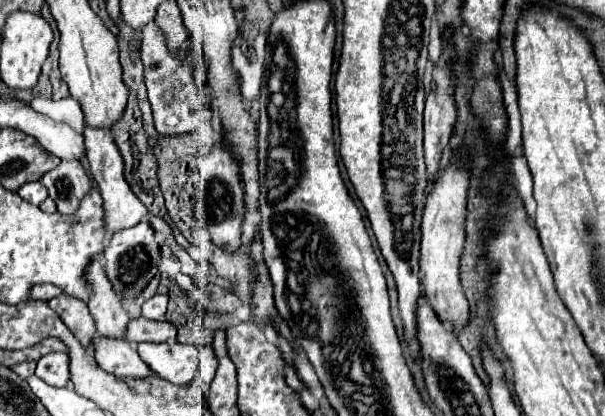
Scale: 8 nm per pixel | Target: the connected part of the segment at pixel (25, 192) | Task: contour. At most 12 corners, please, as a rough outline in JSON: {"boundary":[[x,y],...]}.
{"boundary":[[31,181],[17,191],[25,201],[41,205],[47,189]]}

